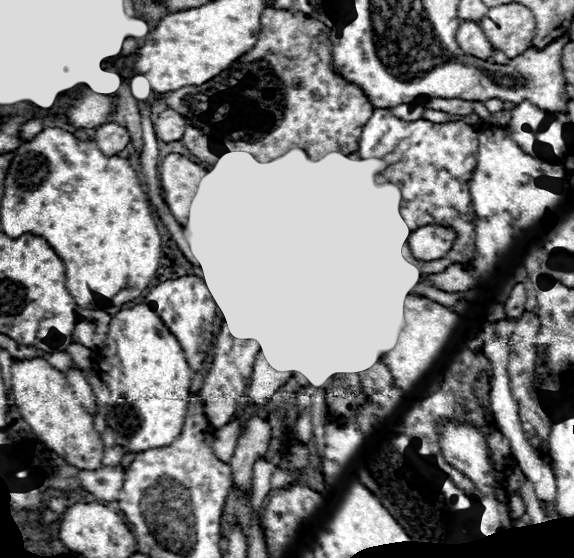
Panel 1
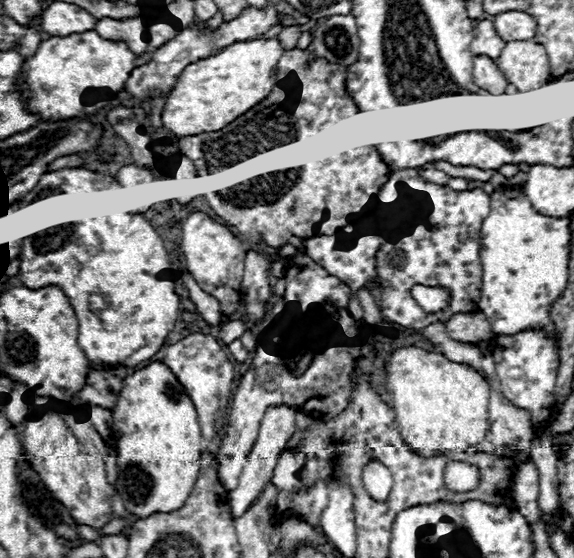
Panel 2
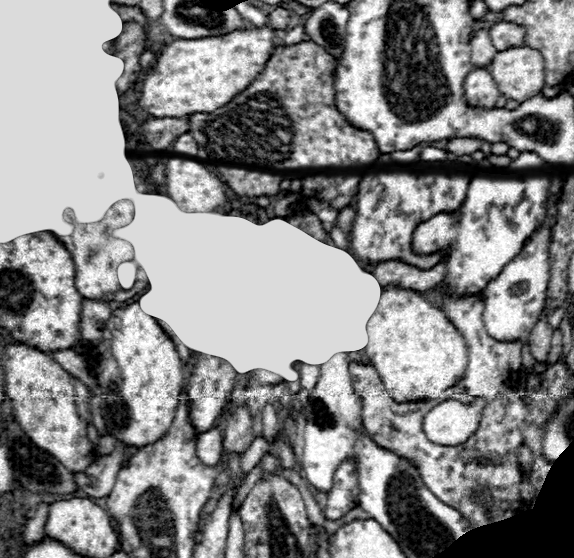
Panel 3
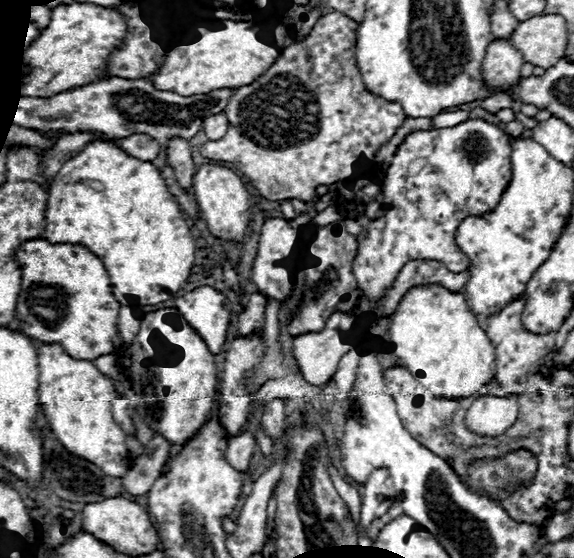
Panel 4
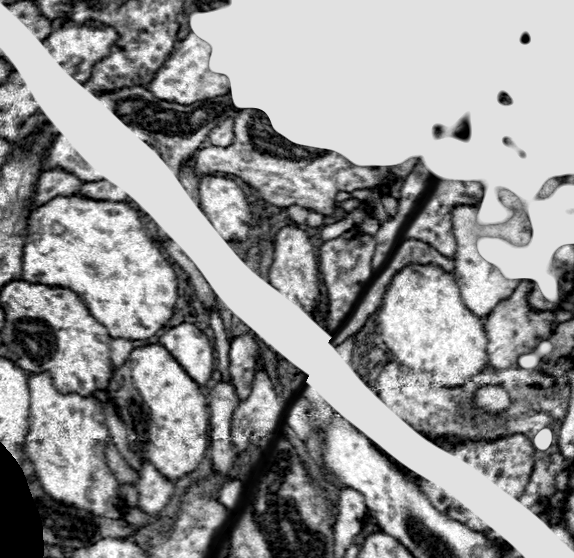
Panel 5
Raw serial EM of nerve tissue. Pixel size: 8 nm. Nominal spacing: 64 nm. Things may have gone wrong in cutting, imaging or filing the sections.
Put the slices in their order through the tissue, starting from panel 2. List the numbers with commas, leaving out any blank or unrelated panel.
2, 1, 3, 4, 5

